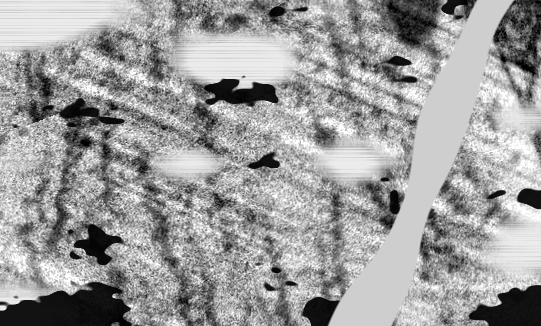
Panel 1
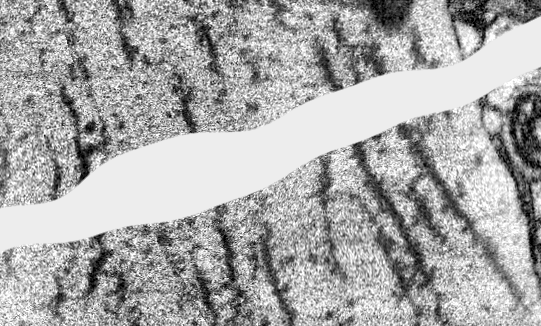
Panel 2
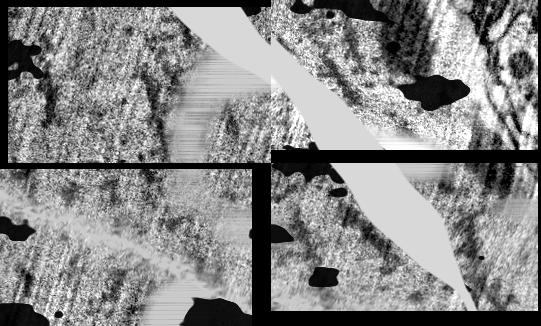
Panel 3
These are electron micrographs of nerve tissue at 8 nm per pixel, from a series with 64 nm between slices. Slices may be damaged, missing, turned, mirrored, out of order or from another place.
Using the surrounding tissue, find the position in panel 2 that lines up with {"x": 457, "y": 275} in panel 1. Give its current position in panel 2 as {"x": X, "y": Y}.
{"x": 427, "y": 291}

